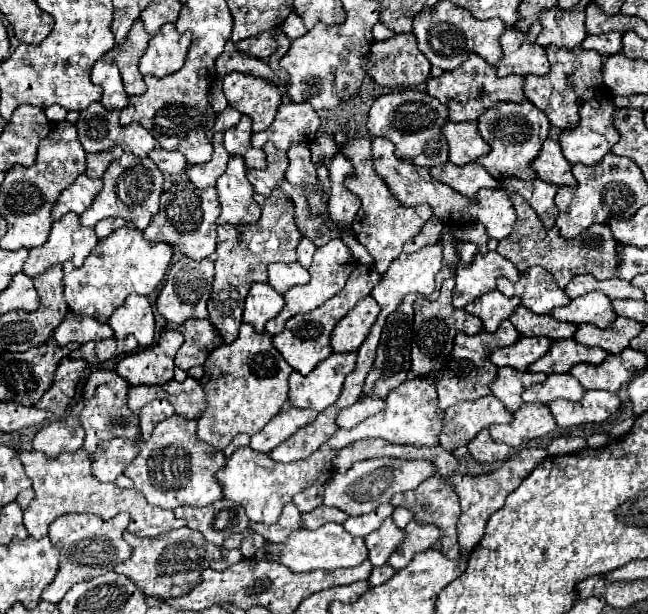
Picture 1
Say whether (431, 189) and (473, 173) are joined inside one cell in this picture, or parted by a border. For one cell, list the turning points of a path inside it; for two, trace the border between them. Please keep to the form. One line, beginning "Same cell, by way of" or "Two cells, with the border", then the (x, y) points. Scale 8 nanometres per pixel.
Two cells, with the border (429, 168), (431, 176), (436, 181), (448, 185), (448, 187), (466, 197), (476, 198), (479, 190), (483, 188), (498, 188)

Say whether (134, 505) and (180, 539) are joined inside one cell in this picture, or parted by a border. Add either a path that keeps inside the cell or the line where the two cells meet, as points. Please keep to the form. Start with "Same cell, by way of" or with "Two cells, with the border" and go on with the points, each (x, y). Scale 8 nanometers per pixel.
Two cells, with the border (128, 529), (132, 535), (146, 539), (155, 539), (161, 534), (166, 534), (186, 526)

